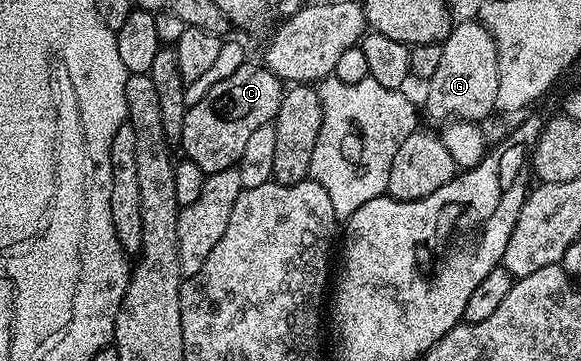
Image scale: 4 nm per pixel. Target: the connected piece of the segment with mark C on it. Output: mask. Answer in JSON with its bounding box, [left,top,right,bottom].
[180,64,283,176]

